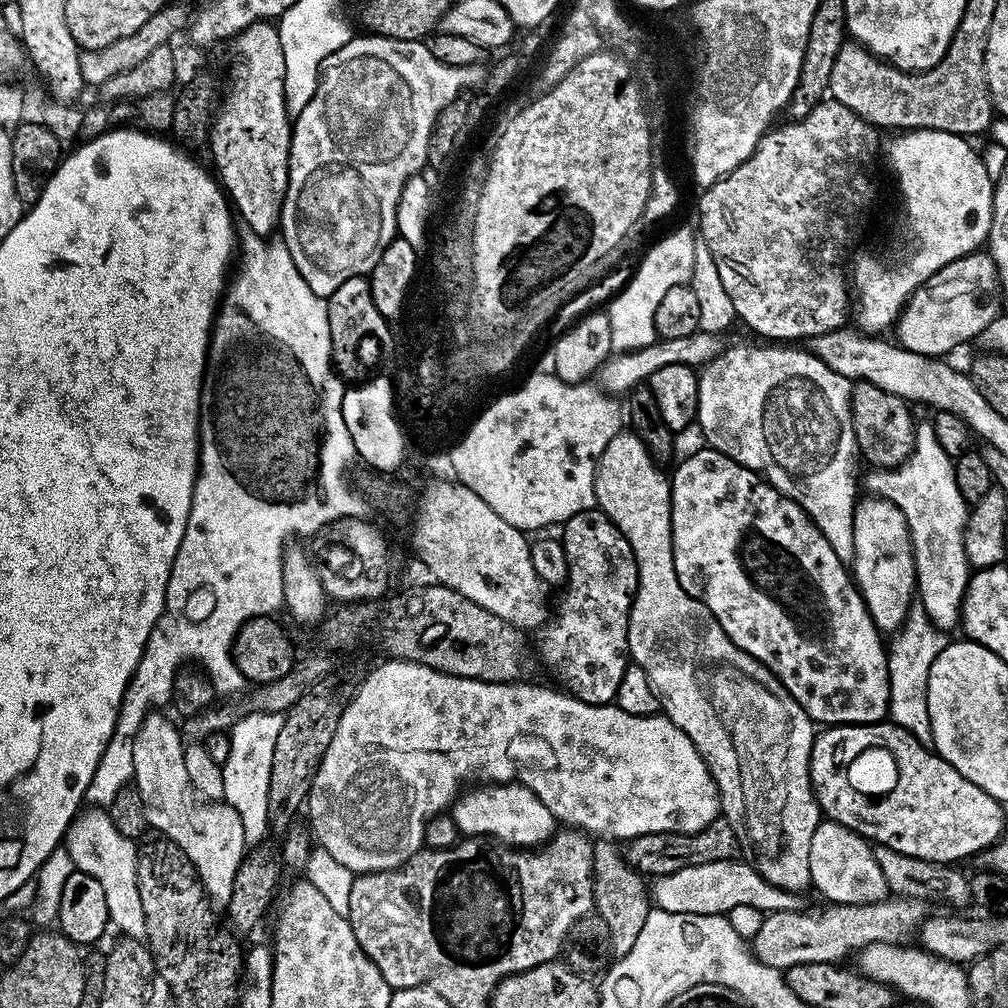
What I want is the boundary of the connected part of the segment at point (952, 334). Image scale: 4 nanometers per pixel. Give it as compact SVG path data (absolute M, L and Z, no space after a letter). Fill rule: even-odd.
M977 250L969 256L958 258L946 266L942 266L940 272L934 273L925 284L920 287L904 305L904 311L900 313L900 319L894 325L895 339L901 348L912 351L914 354L930 357L947 357L951 348L964 344L967 340L975 341L994 322L996 316L1001 315L1002 301L1000 299L1000 281L996 278L996 263L988 255L987 251Z

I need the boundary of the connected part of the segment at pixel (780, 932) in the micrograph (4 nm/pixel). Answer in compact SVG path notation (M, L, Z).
M891 897L878 903L870 904L828 904L820 910L808 913L801 911L776 911L767 913L759 927L758 934L753 936L750 946L753 955L764 965L786 972L790 966L806 962L837 963L846 954L855 953L870 944L900 944L911 931L922 924L927 915L927 907L923 901L907 900L904 897Z

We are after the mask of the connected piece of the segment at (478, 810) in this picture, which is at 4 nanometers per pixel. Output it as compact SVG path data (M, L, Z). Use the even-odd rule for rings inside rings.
M519 782L511 784L500 784L491 786L478 786L478 788L467 794L463 793L457 801L453 803L450 810L452 820L455 822L457 831L464 835L479 836L481 838L495 838L499 843L515 848L536 848L547 843L555 835L558 828L558 822L546 809L545 804L537 795Z

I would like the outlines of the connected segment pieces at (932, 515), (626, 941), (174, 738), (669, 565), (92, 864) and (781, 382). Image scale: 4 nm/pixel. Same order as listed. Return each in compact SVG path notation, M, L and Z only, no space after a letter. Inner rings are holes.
M930 430L916 433L916 447L912 455L902 464L887 470L869 471L868 488L881 501L894 503L905 515L914 545L916 570L914 570L915 587L918 589L918 600L924 603L923 615L941 630L949 630L962 620L964 591L970 579L970 563L967 550L964 548L964 533L969 525L970 505L964 501L958 490L958 482L954 478L954 460L942 450L935 434Z
M600 842L592 849L592 899L595 913L603 918L608 932L609 949L615 957L625 956L634 946L642 926L648 922L652 908L650 892L644 888L645 877L625 860L621 845Z
M156 710L145 716L136 737L132 739L134 786L142 794L149 829L157 828L161 837L174 841L189 854L200 852L203 848L238 847L242 844L242 818L233 815L227 802L205 802L197 796L190 782L190 774L186 774L186 744L181 739L181 729L176 726L170 729L168 740L164 736L148 736L152 727L164 720L160 712L163 711Z
M621 430L615 435L596 462L594 490L597 507L611 518L622 535L628 537L638 574L627 624L629 659L645 671L649 687L657 695L663 715L674 722L674 726L678 726L686 738L690 738L706 762L710 774L716 779L717 789L727 794L740 788L740 800L744 803L744 824L748 827L748 840L756 855L756 871L774 886L785 888L788 892L803 893L803 888L807 889L812 882L810 841L814 839L814 830L818 830L822 822L822 813L810 782L810 754L817 729L814 721L791 696L781 694L775 687L772 689L759 684L754 677L736 668L718 669L708 680L708 696L712 704L704 697L700 680L696 677L700 664L707 660L736 664L742 660L742 653L736 643L725 636L720 623L712 617L712 611L678 582L672 561L671 481L658 467L652 453L630 430Z
M92 806L81 811L68 827L66 847L75 871L90 874L90 878L98 878L102 890L106 894L106 907L111 927L117 928L125 937L143 941L146 922L142 910L142 898L138 894L138 874L136 873L136 857L138 848L133 841L127 840L114 826L107 811Z
M736 344L725 347L724 351L718 354L713 360L703 365L699 373L700 389L698 390L698 410L696 411L695 423L700 424L700 432L705 436L707 447L716 449L717 452L726 454L734 462L738 462L744 468L752 472L760 472L760 447L763 446L768 451L768 456L785 472L788 476L771 477L772 487L777 488L784 496L790 496L812 519L813 524L820 531L821 536L832 545L837 557L841 561L848 562L853 559L853 509L857 503L856 496L856 456L858 449L856 446L856 435L854 434L854 422L852 421L852 389L853 381L843 377L842 374L835 373L834 370L826 366L825 362L819 360L812 351L800 346L768 346L772 348L751 348L748 344Z

